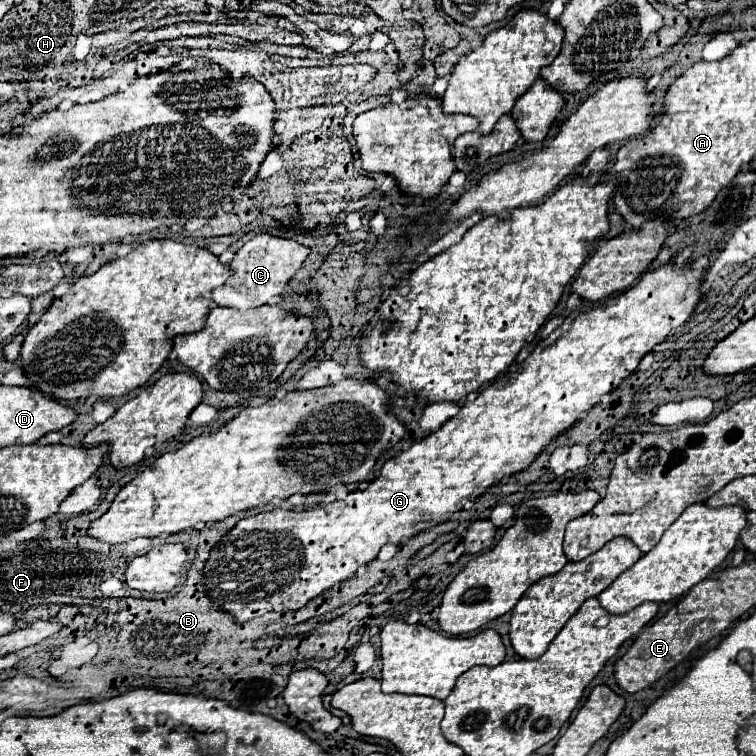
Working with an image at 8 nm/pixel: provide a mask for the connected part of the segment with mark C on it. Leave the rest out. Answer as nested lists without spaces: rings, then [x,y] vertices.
[[[271,233],[255,235],[237,251],[237,257],[231,263],[231,269],[235,273],[229,277],[229,281],[225,281],[223,287],[213,289],[213,293],[211,293],[213,303],[233,307],[233,309],[253,309],[253,307],[261,307],[261,305],[281,303],[281,293],[283,293],[285,285],[301,269],[307,255],[309,255],[309,249],[299,245],[293,239],[273,237]]]

